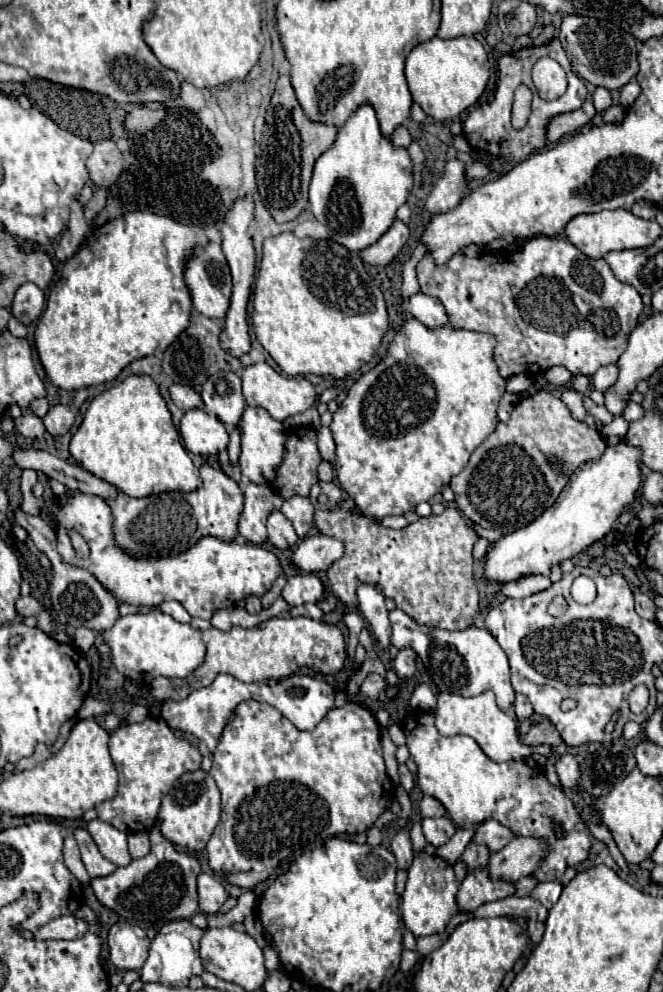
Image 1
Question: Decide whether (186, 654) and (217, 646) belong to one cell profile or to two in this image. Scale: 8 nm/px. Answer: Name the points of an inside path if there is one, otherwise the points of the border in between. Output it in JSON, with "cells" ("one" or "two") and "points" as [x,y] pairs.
{"cells":"two","points":[[177,681],[187,678],[204,662],[207,648],[202,640],[202,631]]}

